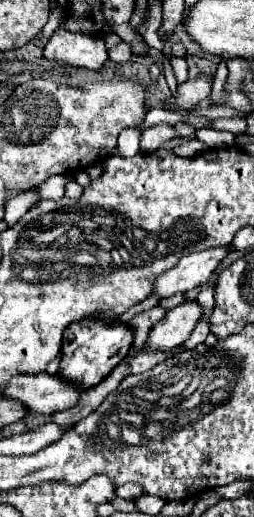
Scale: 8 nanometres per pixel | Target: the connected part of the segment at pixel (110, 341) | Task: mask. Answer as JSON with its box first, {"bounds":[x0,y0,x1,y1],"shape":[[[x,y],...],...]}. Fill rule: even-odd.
{"bounds":[57,319,133,389],"shape":[[[85,319],[81,323],[73,323],[63,333],[61,363],[57,373],[61,375],[61,379],[67,379],[67,383],[91,389],[97,383],[101,383],[113,371],[113,367],[117,367],[127,357],[131,343],[133,331],[125,323],[103,319]]]}

